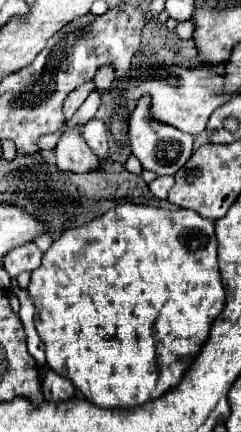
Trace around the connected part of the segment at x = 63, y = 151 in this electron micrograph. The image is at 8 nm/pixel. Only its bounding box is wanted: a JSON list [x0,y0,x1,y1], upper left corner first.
[54,124,100,172]

